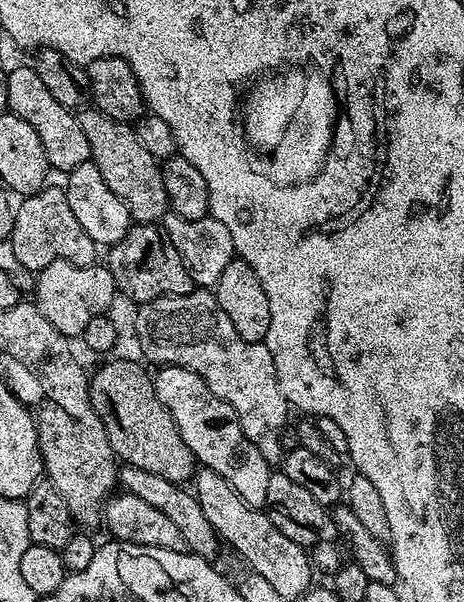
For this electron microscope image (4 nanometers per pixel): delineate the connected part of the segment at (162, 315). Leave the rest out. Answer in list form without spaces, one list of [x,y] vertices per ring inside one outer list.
[[[193,290],[190,294],[170,294],[162,298],[154,298],[150,302],[139,305],[136,312],[136,336],[140,339],[140,348],[144,351],[145,361],[153,360],[156,366],[173,364],[179,368],[198,374],[210,386],[210,390],[218,398],[222,398],[234,410],[246,438],[266,458],[269,466],[281,463],[280,429],[289,423],[290,405],[282,394],[282,386],[278,386],[278,374],[274,370],[274,358],[267,344],[246,342],[238,330],[226,318],[226,310],[218,306],[218,298],[212,290]]]

